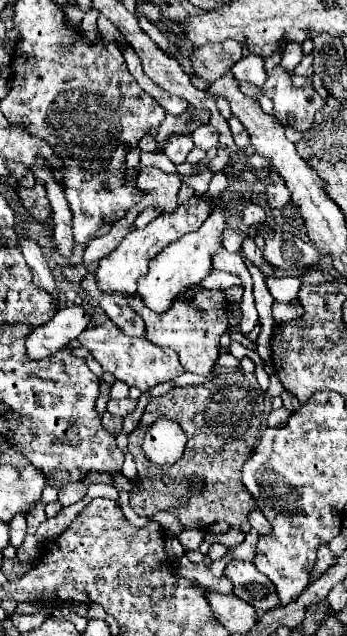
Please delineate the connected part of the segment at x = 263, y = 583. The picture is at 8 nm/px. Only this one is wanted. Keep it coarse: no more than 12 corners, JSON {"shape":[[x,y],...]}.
{"shape":[[234,559],[224,575],[234,595],[264,613],[280,605],[274,583]]}

